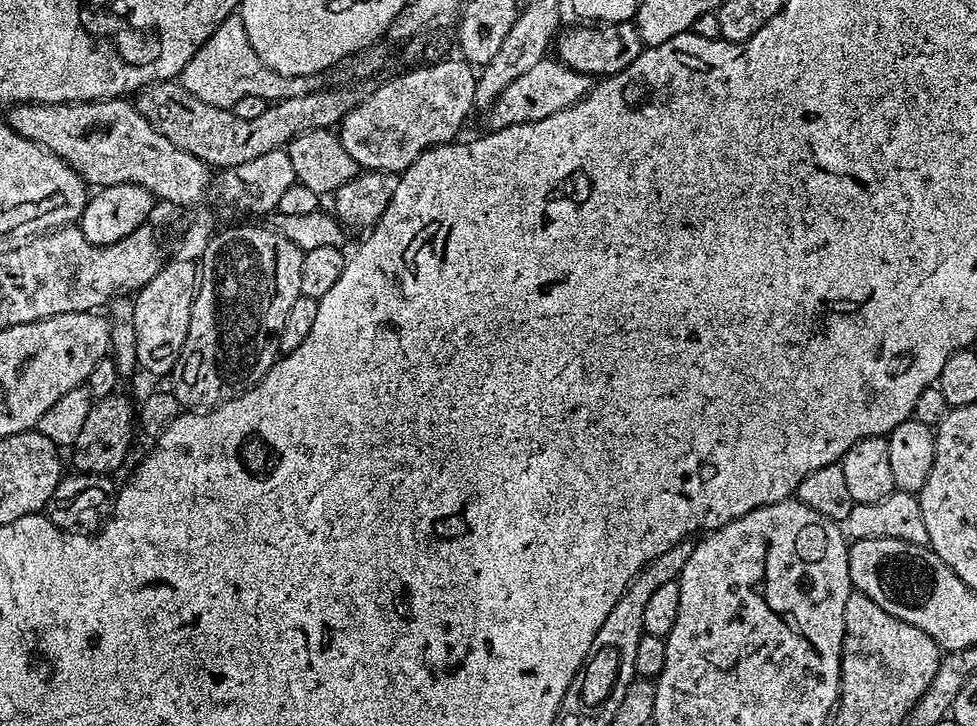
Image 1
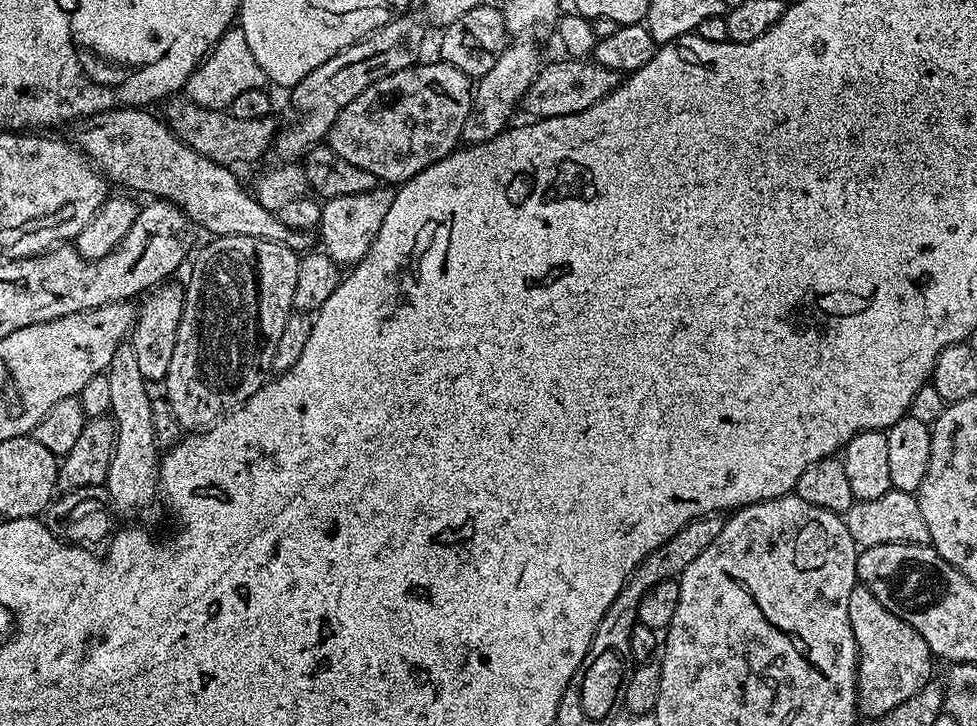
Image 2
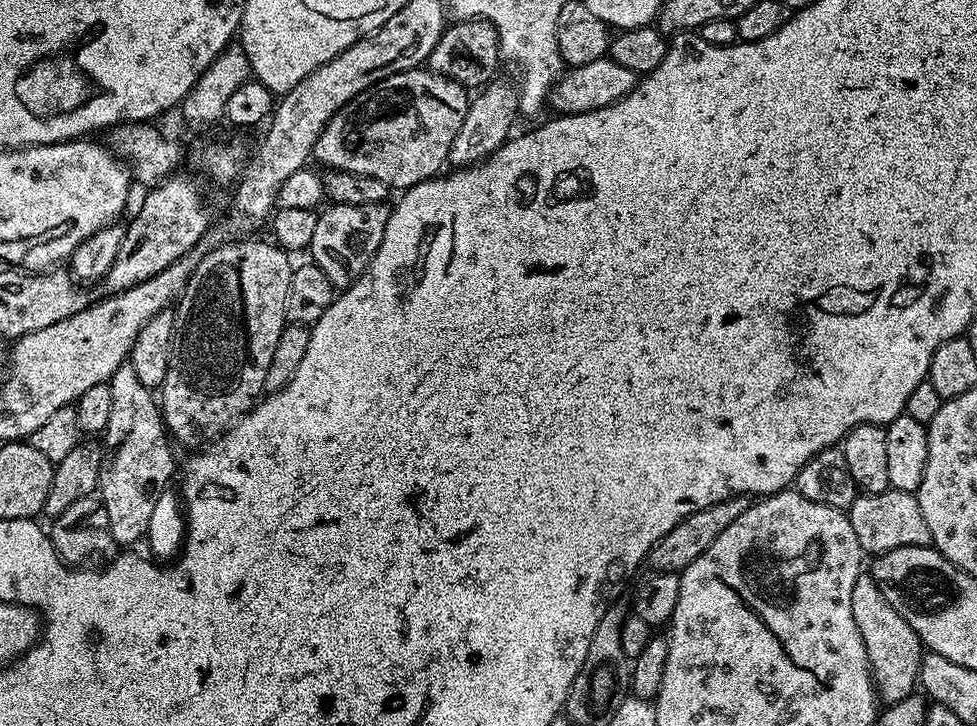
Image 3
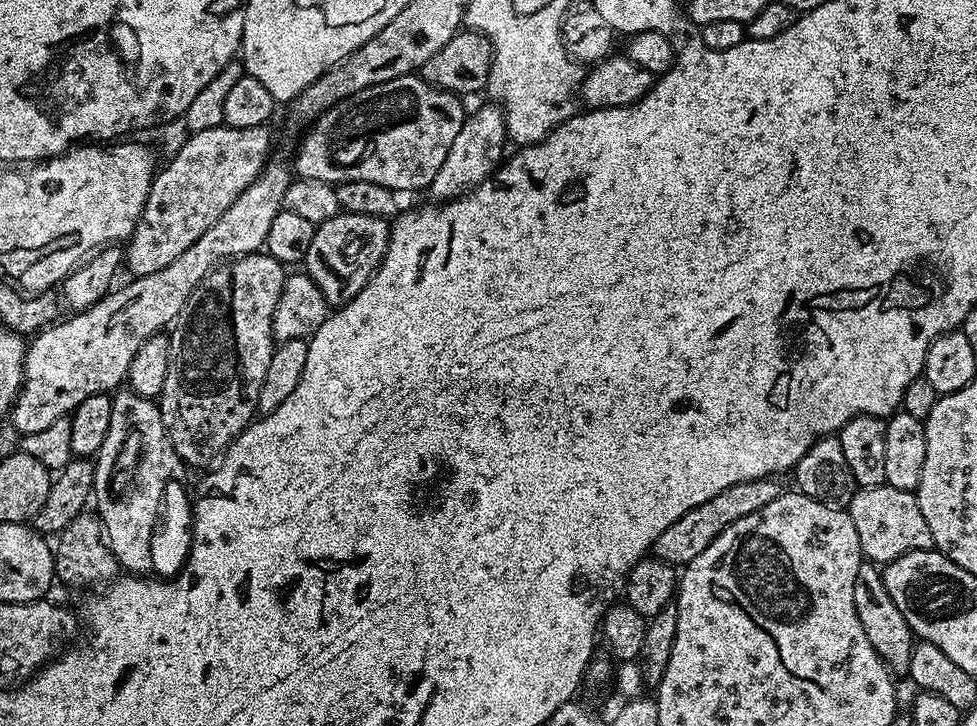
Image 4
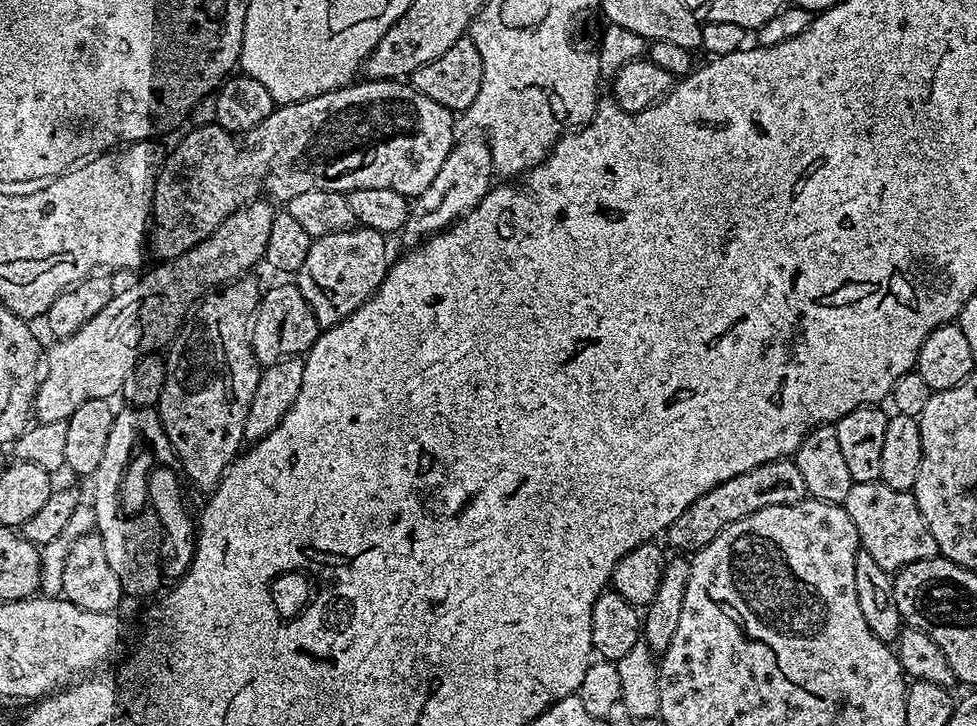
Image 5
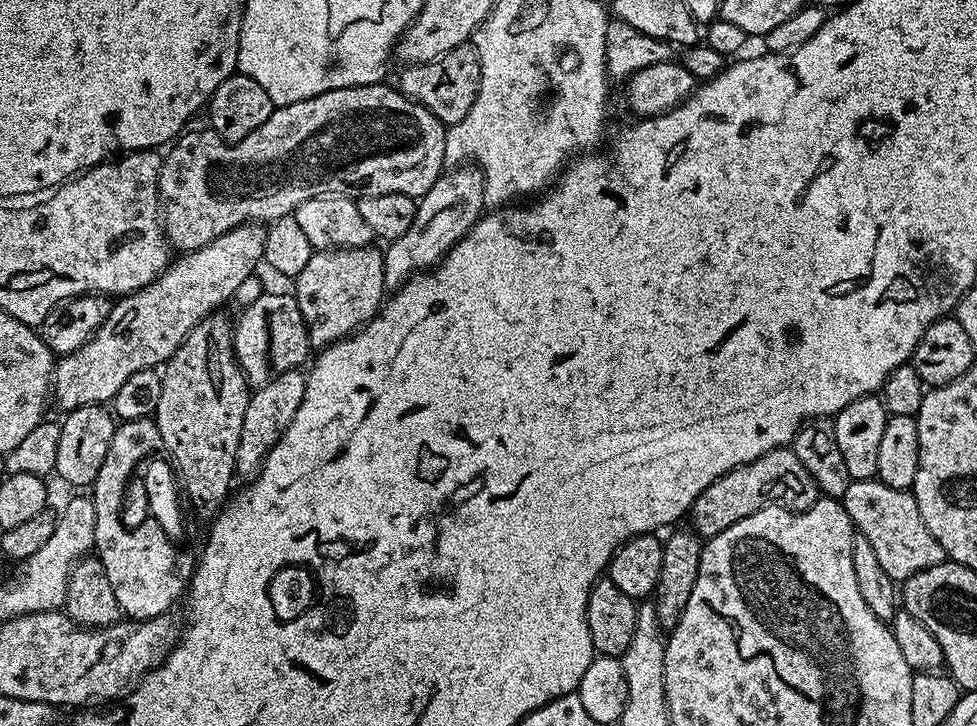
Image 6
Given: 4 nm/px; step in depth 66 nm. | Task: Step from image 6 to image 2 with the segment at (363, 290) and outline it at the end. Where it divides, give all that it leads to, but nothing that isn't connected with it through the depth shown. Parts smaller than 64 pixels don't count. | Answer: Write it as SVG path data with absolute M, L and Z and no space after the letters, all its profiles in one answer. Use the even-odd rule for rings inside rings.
M378 186L374 190L366 190L366 194L342 194L338 198L324 200L318 225L318 240L324 243L321 244L322 251L339 266L358 263L370 250L374 238L378 238L378 230L382 230L382 221L395 197L395 187Z

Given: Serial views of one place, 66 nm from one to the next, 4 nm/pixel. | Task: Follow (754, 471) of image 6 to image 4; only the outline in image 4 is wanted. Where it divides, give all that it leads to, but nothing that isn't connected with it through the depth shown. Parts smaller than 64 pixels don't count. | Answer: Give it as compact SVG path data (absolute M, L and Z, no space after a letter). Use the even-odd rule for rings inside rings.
M776 478L738 482L730 486L730 490L722 490L722 494L710 498L710 502L694 506L694 510L682 514L674 526L666 526L666 530L658 534L651 547L655 559L664 560L673 566L689 564L706 550L706 546L710 546L710 542L714 542L714 538L718 538L718 534L722 534L722 530L726 530L726 526L738 522L738 518L746 518L746 514L754 514L754 510L762 510L762 506L770 506L770 502L782 494L780 482Z

